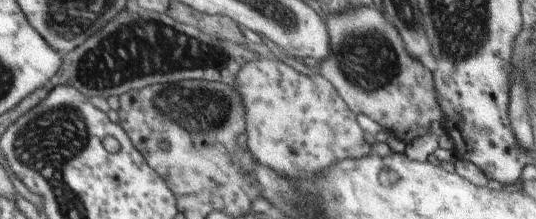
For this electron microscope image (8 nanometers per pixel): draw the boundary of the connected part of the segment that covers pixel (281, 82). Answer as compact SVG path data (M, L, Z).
M265 57L241 64L230 85L240 94L244 105L245 148L260 163L282 177L309 178L344 158L359 158L370 152L369 145L363 140L364 130L355 121L356 114L349 110L331 84L317 73L304 76L278 59Z

